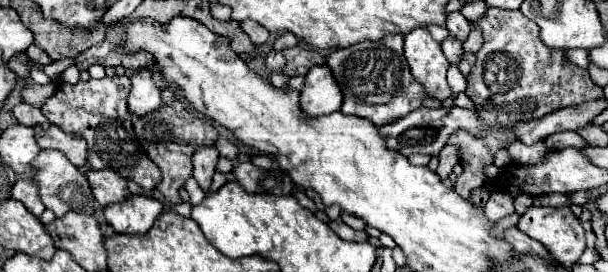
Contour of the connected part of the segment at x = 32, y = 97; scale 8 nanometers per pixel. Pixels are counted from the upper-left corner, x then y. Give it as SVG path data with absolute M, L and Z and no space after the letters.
M26 79L24 89L22 89L22 99L30 105L40 107L54 91L56 91L56 87L52 87L52 83L50 85L38 85L32 79Z

